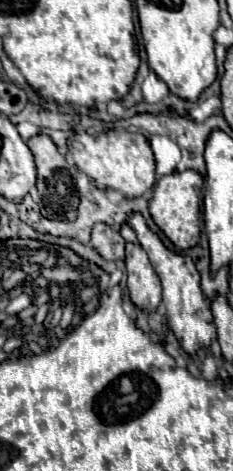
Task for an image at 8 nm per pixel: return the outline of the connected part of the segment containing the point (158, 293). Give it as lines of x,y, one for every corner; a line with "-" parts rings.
126,242
126,270
132,302
142,310
156,310
162,300
162,286
140,244

